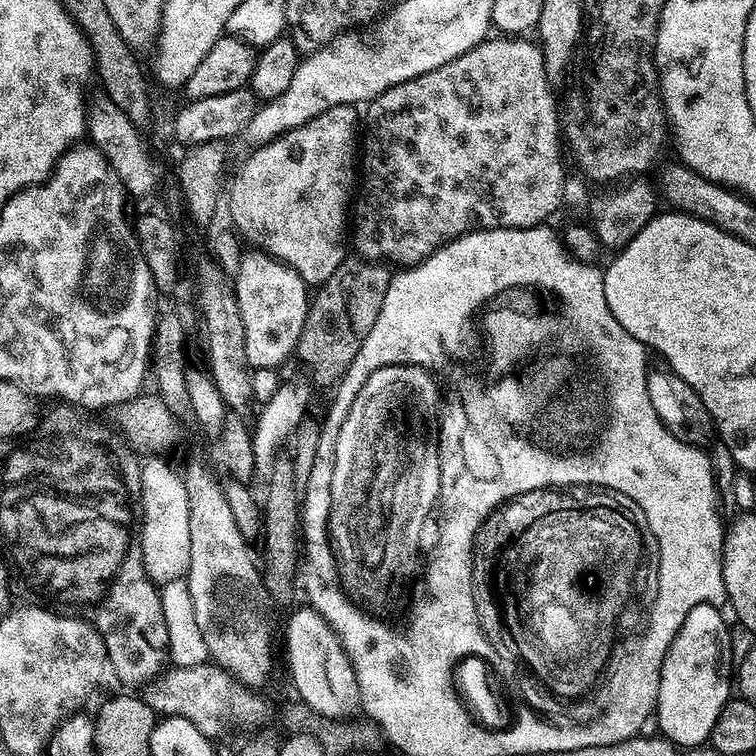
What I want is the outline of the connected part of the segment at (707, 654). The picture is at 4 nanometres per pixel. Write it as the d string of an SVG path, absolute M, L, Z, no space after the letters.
M703 604L686 614L686 622L682 622L682 630L678 630L674 642L670 642L670 650L666 650L666 658L662 662L662 674L656 690L654 720L660 723L659 735L665 736L671 744L675 744L681 750L698 748L709 743L714 722L718 722L722 706L728 704L734 692L730 624L724 621L720 611L715 604Z

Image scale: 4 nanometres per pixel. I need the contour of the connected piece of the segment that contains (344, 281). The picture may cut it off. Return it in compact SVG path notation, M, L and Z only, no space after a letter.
M348 254L342 266L330 274L325 284L315 289L294 353L295 359L304 363L313 389L335 389L340 379L353 371L358 350L368 343L370 330L374 322L378 322L382 302L386 302L386 290L393 278L388 268L387 263L359 254Z

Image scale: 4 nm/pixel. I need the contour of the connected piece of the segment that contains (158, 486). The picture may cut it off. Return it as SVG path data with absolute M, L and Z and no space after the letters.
M152 454L140 465L142 509L140 545L144 551L144 565L154 582L178 580L188 575L190 566L190 502L186 498L184 477L160 457Z

